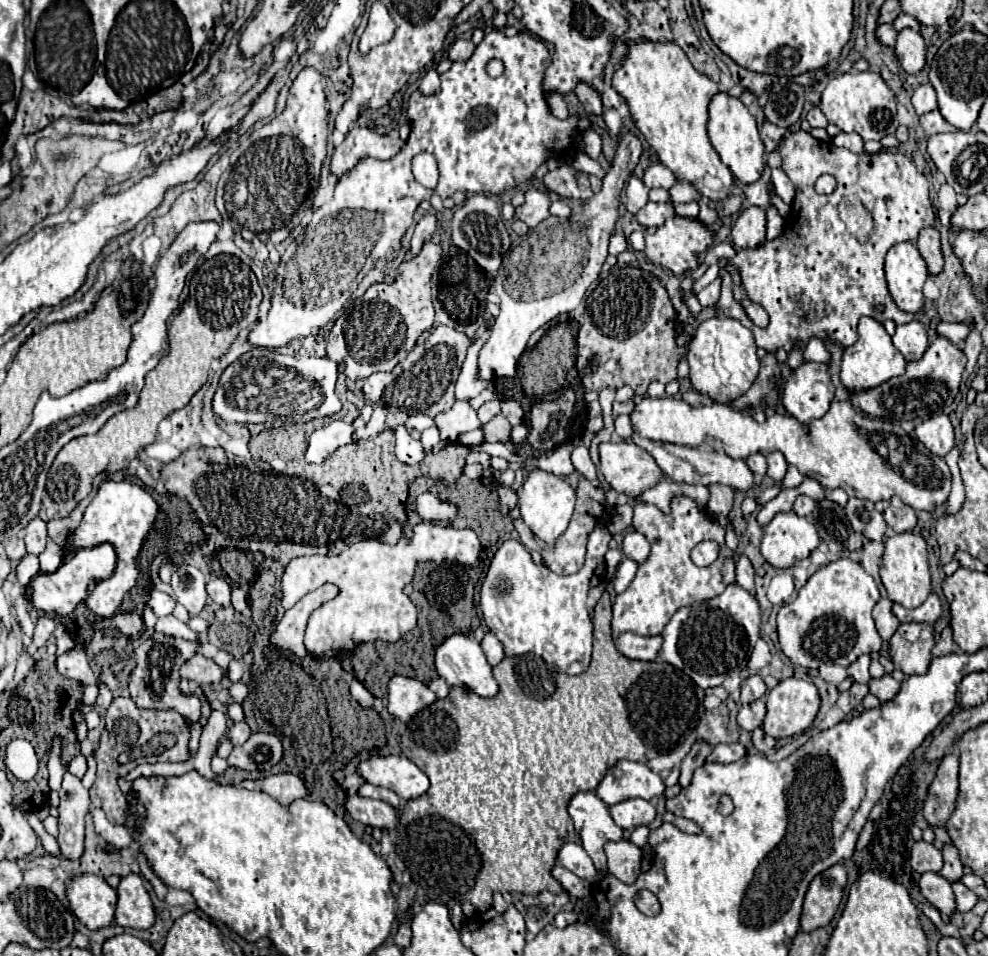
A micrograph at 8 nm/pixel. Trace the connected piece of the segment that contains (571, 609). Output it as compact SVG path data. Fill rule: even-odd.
M595 526L587 538L585 564L571 576L559 576L545 564L535 564L519 540L509 538L497 548L481 584L479 604L485 624L503 644L505 656L533 652L565 674L581 674L587 670L591 662L593 624L585 600L589 590L605 576L603 556L609 540L611 532L605 526ZM571 664L579 664L581 668L571 668Z

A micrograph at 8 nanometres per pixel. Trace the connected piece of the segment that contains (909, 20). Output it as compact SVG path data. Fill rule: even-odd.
M899 14L895 20L893 20L893 28L895 30L903 30L903 28L913 28L913 30L919 30L919 22L913 18L913 16L909 16L909 14Z

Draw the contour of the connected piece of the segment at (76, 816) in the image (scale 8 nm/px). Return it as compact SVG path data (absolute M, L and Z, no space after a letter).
M73 774L63 776L63 786L59 790L59 836L61 854L67 858L79 858L83 854L83 834L85 834L85 814L89 812L89 792L83 788L81 780Z

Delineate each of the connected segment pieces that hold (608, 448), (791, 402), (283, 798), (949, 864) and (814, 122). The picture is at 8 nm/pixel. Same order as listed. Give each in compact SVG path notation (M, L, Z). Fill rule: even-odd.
M601 442L599 456L609 486L627 496L639 496L663 476L653 456L633 442Z
M805 362L801 368L793 370L783 390L783 406L805 430L809 430L811 420L827 414L833 398L835 386L827 374L827 364L817 362Z
M275 774L275 776L267 776L263 780L243 780L241 782L243 788L247 790L261 790L267 792L271 798L275 798L279 804L287 806L297 798L305 798L307 796L307 788L303 784L303 780L295 774Z
M945 844L941 854L943 854L943 868L939 874L947 878L949 882L957 882L963 876L963 864L959 860L959 850L955 848L955 844Z
M813 106L809 112L807 112L807 122L813 126L813 128L827 128L827 118L825 118L825 114L817 108L817 106Z

